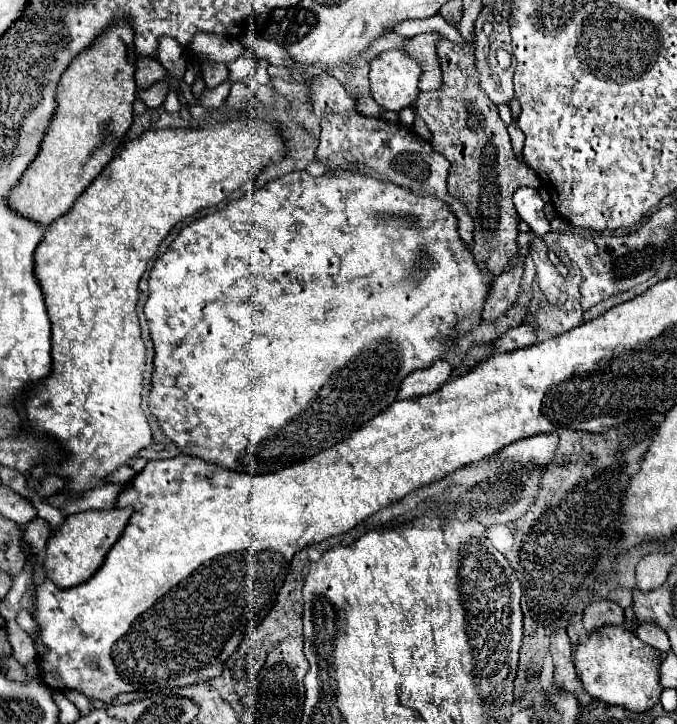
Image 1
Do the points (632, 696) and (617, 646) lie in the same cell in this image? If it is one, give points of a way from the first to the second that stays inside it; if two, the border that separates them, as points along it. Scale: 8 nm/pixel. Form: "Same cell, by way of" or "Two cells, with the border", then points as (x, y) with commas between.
Same cell, by way of (617, 687)

